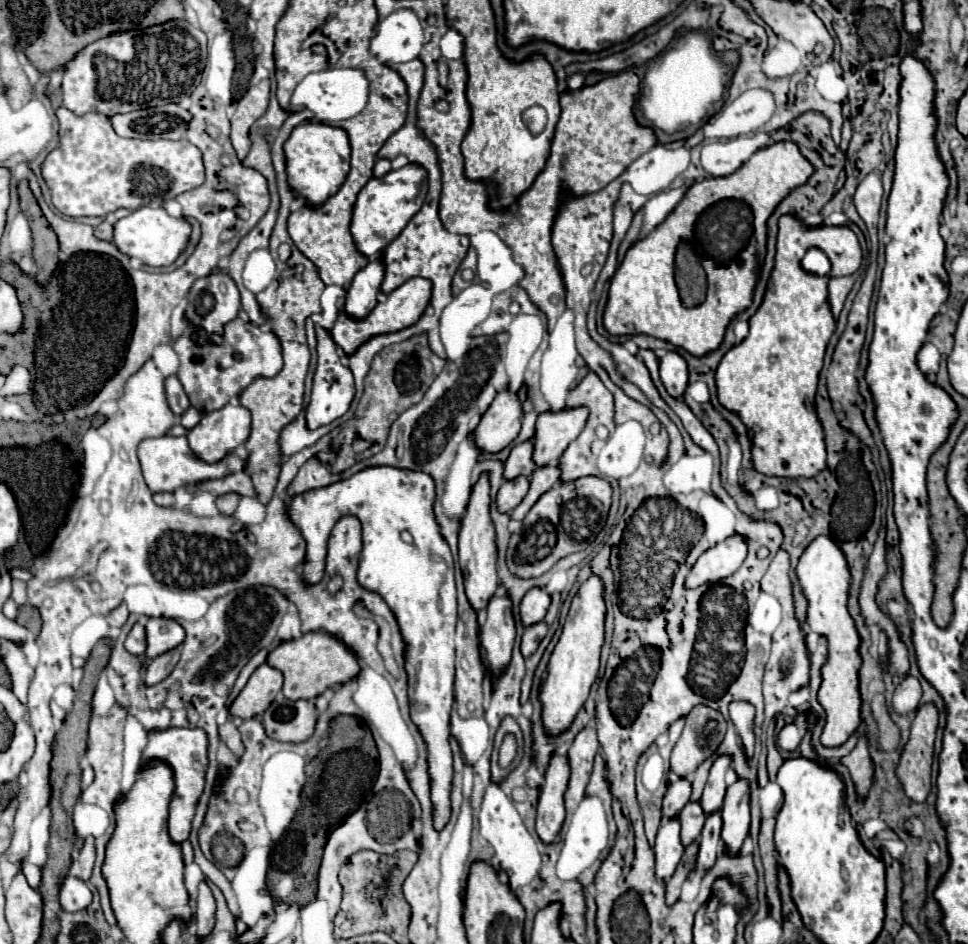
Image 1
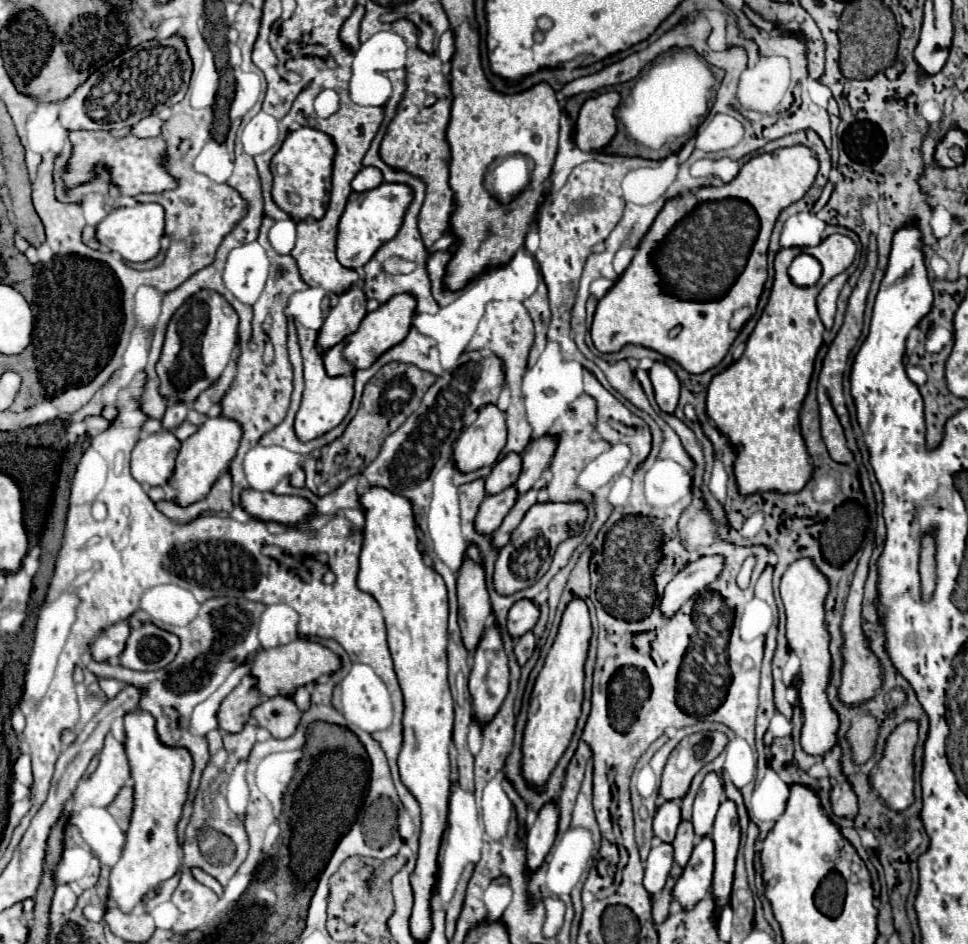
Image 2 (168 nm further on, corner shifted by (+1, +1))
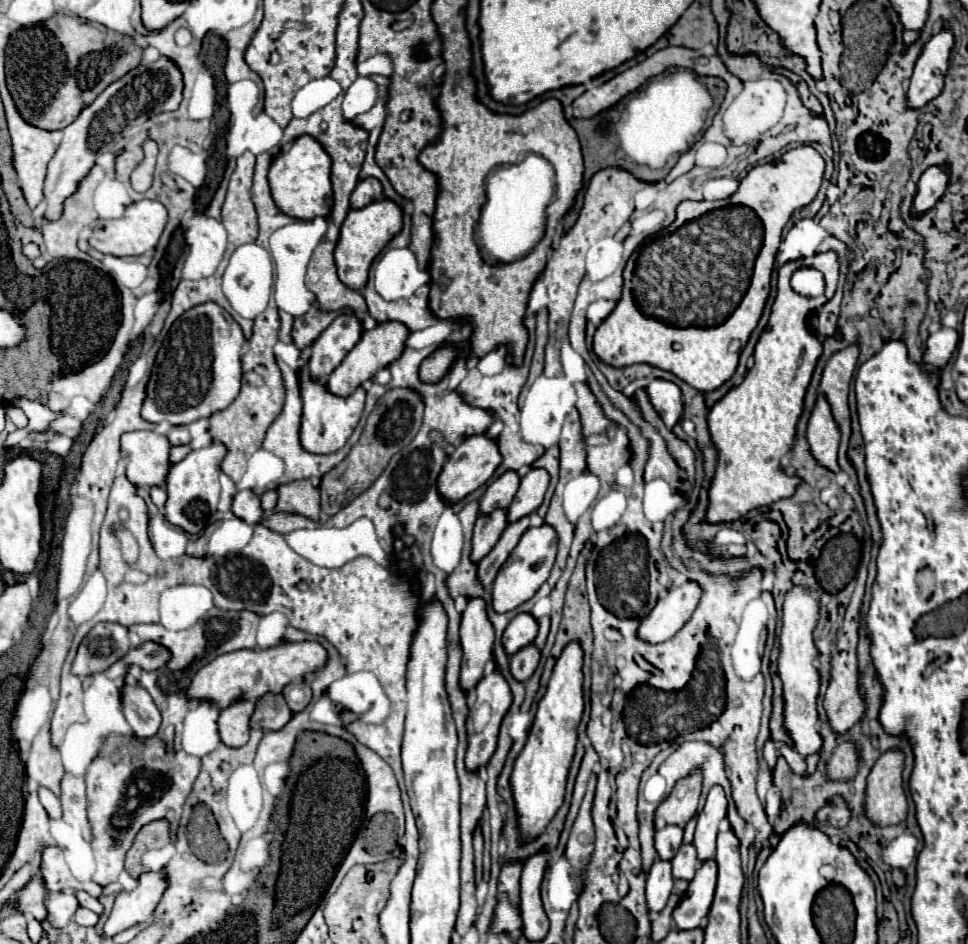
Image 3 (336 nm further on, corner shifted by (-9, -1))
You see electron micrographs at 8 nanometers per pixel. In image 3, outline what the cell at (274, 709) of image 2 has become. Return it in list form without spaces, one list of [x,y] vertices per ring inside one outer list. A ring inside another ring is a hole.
[[[265,694],[257,700],[251,724],[263,730],[281,730],[291,718],[293,712],[289,710],[283,694]]]

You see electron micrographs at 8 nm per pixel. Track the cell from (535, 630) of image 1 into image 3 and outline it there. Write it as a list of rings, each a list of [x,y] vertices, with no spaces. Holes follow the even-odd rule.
[[[535,644],[525,646],[517,654],[513,654],[511,656],[511,672],[513,672],[513,676],[517,680],[521,680],[521,682],[527,680],[535,672],[535,668],[539,664],[539,658],[541,658],[541,650]]]

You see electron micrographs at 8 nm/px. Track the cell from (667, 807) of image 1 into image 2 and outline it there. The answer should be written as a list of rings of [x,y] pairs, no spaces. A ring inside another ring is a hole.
[[[665,802],[657,808],[655,820],[653,820],[653,834],[661,840],[661,842],[673,842],[675,838],[675,830],[681,822],[681,808],[675,802]]]

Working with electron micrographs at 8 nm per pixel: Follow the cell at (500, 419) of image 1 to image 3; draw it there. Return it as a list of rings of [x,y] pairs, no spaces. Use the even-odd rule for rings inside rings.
[[[487,432],[473,434],[471,438],[465,438],[463,444],[447,458],[447,464],[443,466],[443,470],[439,474],[439,480],[437,480],[439,494],[449,504],[461,500],[463,496],[477,490],[481,484],[485,484],[495,474],[501,460],[503,458],[499,458],[499,446],[495,446],[495,438],[487,436]]]

